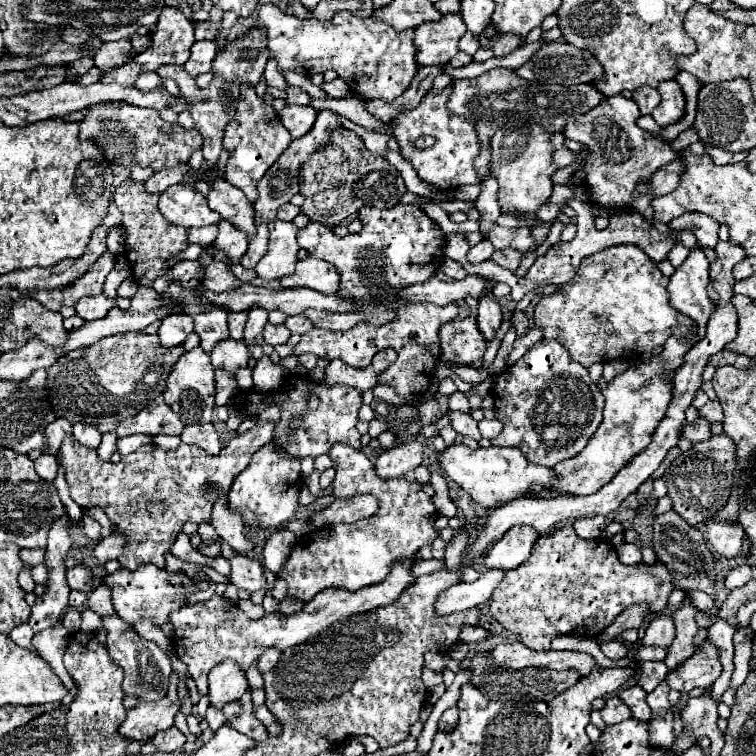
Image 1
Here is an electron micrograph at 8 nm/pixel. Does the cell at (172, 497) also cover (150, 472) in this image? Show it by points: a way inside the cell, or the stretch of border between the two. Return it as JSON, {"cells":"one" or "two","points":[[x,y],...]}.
{"cells":"one","points":[[157,496]]}

